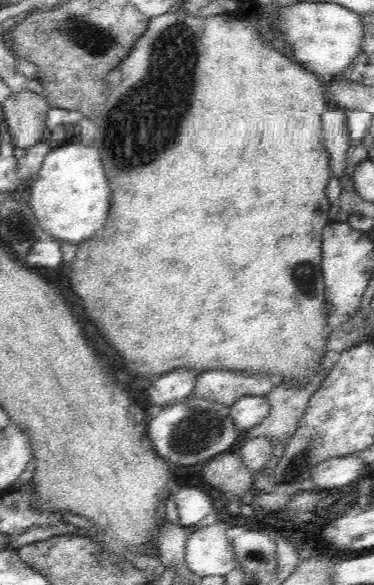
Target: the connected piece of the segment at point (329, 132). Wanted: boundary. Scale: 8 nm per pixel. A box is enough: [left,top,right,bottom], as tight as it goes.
[321,110,350,178]

